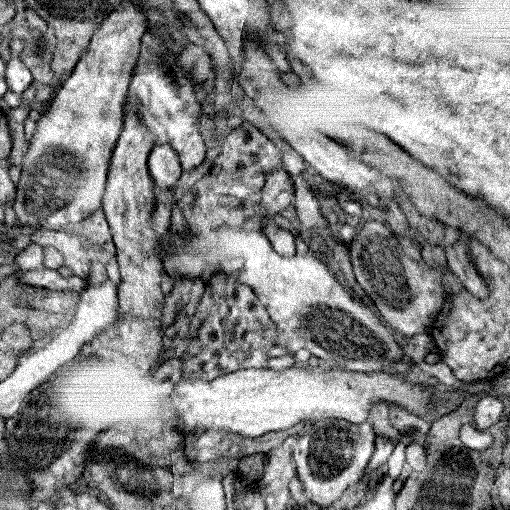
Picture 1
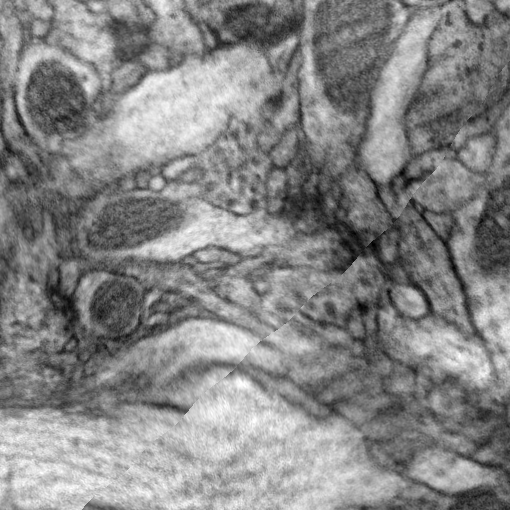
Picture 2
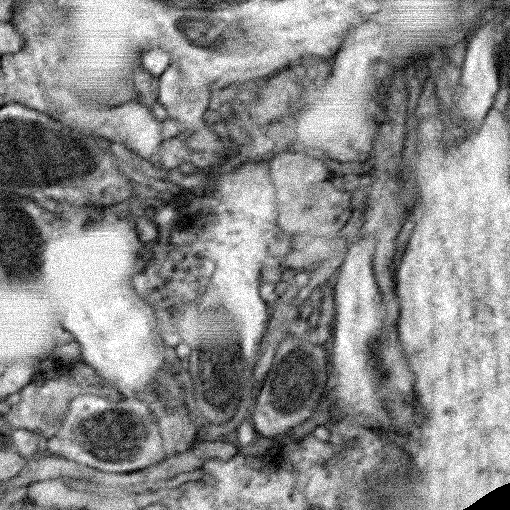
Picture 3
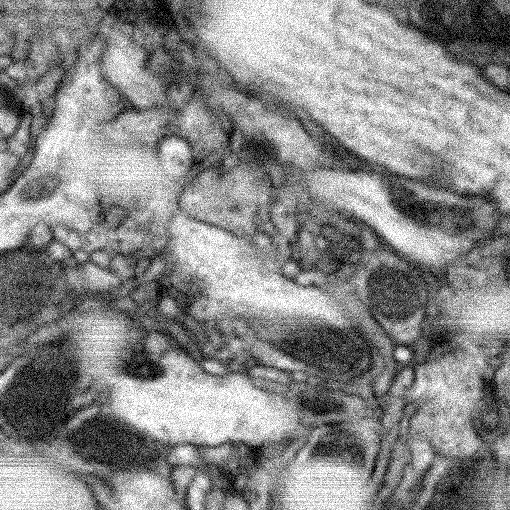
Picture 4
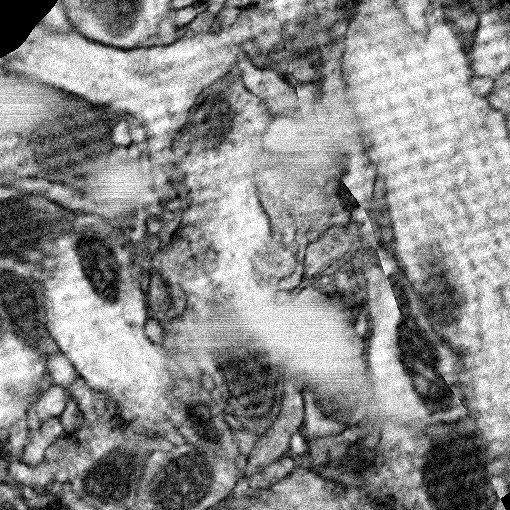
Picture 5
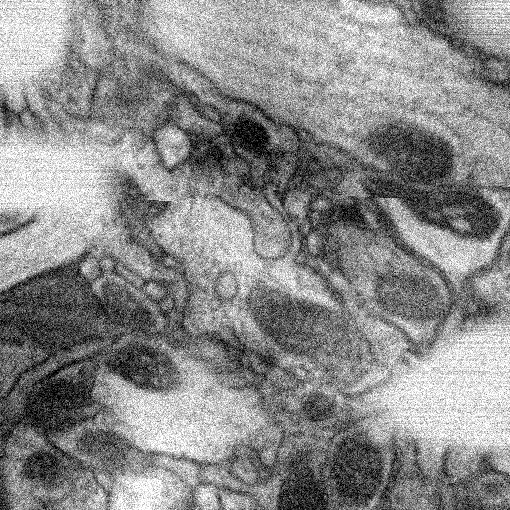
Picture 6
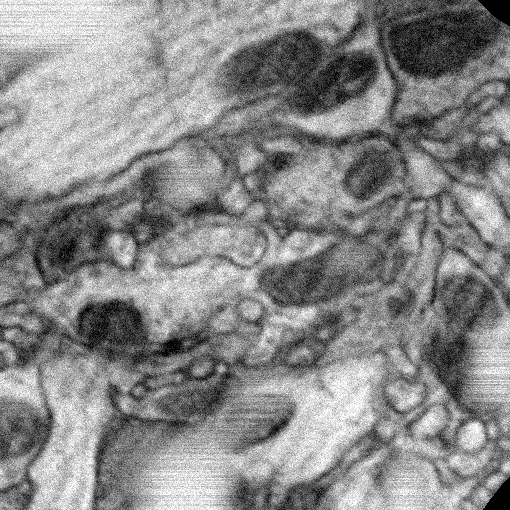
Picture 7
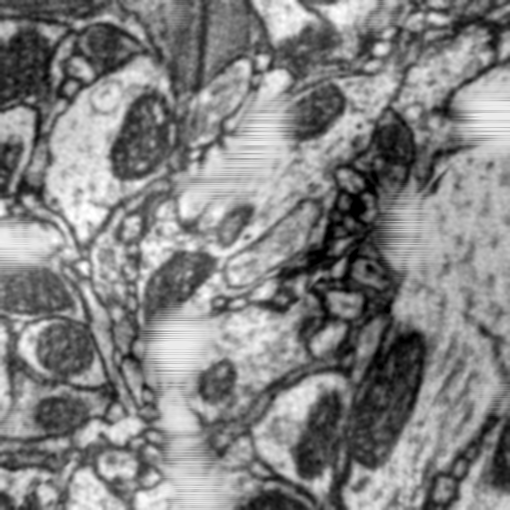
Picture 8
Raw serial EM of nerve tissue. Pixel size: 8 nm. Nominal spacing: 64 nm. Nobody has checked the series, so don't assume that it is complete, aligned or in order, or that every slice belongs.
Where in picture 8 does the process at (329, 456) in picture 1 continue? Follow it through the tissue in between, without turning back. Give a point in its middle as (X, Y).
(55, 349)

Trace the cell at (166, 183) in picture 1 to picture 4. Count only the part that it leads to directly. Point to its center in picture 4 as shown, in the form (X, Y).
(175, 156)

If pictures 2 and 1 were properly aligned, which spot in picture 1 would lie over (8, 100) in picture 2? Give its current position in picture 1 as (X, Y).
(371, 467)

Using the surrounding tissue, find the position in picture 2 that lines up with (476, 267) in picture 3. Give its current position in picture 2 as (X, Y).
(255, 481)

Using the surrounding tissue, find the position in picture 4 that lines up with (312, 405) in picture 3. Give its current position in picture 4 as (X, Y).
(420, 286)

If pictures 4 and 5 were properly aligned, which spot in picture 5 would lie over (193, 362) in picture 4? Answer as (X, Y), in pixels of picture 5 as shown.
(143, 315)

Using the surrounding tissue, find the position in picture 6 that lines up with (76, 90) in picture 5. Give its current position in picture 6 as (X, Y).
(27, 276)

